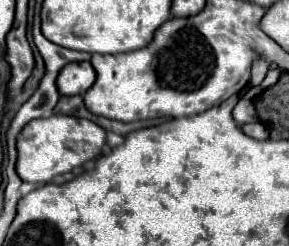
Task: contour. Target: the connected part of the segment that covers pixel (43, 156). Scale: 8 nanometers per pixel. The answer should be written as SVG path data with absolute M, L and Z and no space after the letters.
M51 115L33 119L17 137L17 175L29 183L49 183L55 175L67 173L97 157L105 143L105 131L89 119L71 115Z

